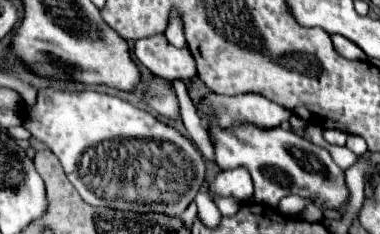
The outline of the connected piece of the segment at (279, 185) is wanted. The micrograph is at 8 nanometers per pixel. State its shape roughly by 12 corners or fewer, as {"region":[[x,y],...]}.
{"region":[[210,124],[216,164],[246,166],[254,198],[336,210],[344,170],[282,128]]}

